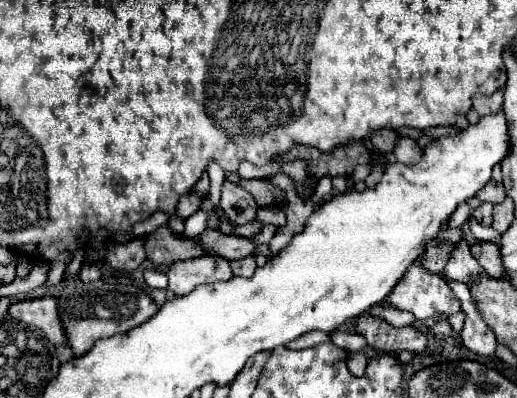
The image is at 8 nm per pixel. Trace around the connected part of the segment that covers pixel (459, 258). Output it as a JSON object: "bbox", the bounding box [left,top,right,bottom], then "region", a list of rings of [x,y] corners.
{"bbox":[444,238,482,284],"region":[[[460,238],[460,242],[450,252],[444,274],[448,274],[448,278],[452,278],[452,280],[460,280],[460,282],[468,284],[468,280],[472,280],[472,274],[480,274],[480,272],[482,272],[482,268],[480,268],[480,264],[476,264],[474,256],[470,254],[468,242],[464,238]]]}

